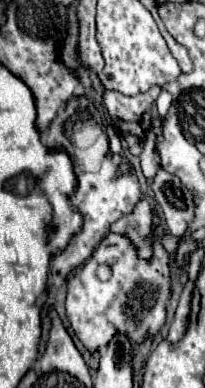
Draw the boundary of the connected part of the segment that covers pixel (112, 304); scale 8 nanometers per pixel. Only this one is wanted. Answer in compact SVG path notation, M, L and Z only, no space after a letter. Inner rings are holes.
M108 233L90 259L86 259L86 263L68 279L66 315L76 337L90 353L106 347L116 333L124 333L132 345L140 345L164 327L170 289L170 255L158 237L152 237L152 257L142 259L138 257L138 247L134 247L126 235ZM104 263L112 269L108 281L100 281L96 275L96 269Z

